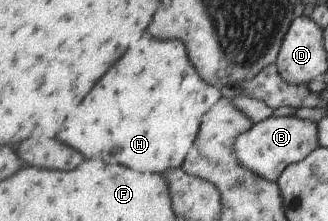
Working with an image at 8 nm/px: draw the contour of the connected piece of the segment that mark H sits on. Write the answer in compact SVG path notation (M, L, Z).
M145 36L143 42L127 54L105 74L105 80L101 80L101 84L97 84L81 104L77 104L77 116L73 116L63 128L65 132L61 132L61 142L67 142L89 160L101 156L107 164L117 162L141 172L166 174L169 168L181 169L197 140L201 116L221 98L219 88L207 86L197 76L187 48L179 40L155 40Z

